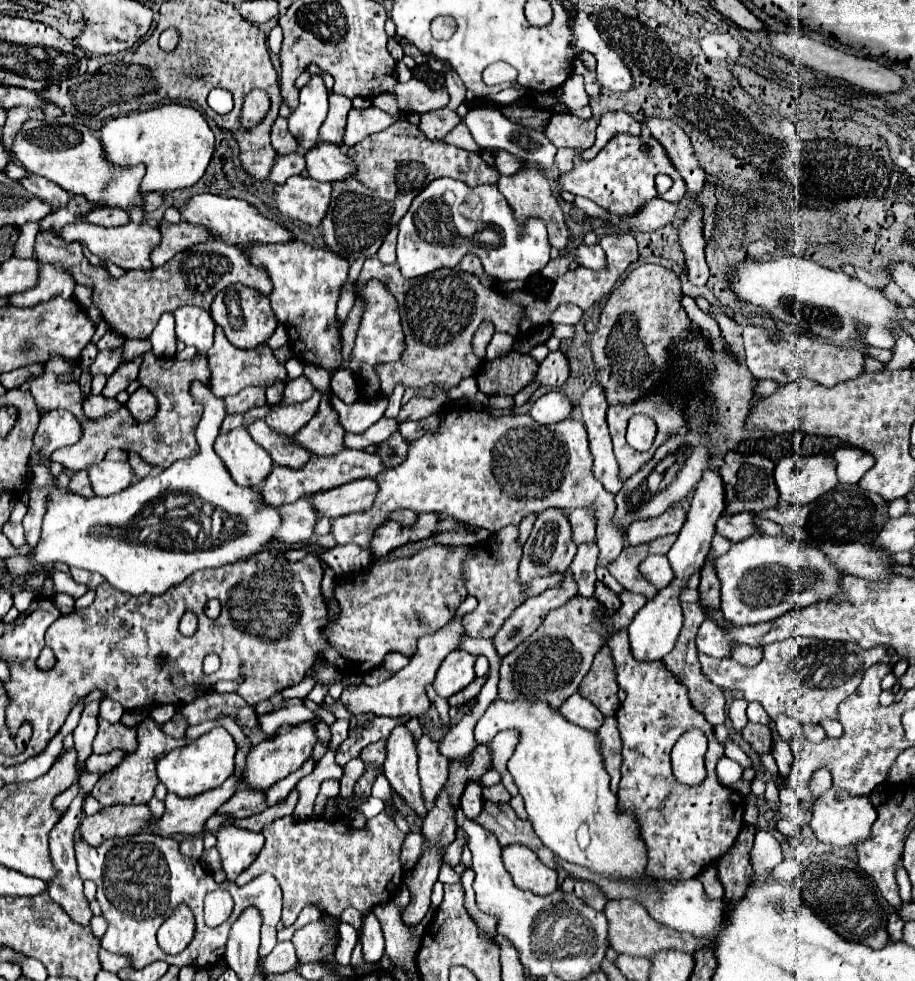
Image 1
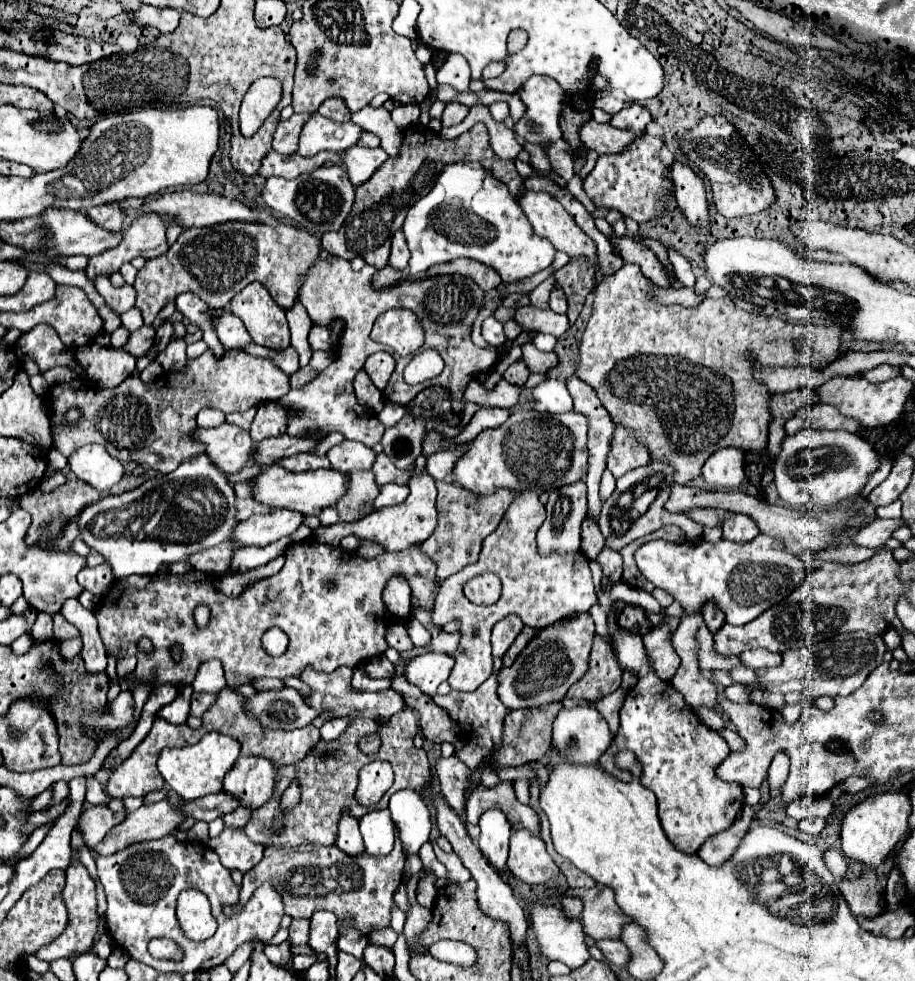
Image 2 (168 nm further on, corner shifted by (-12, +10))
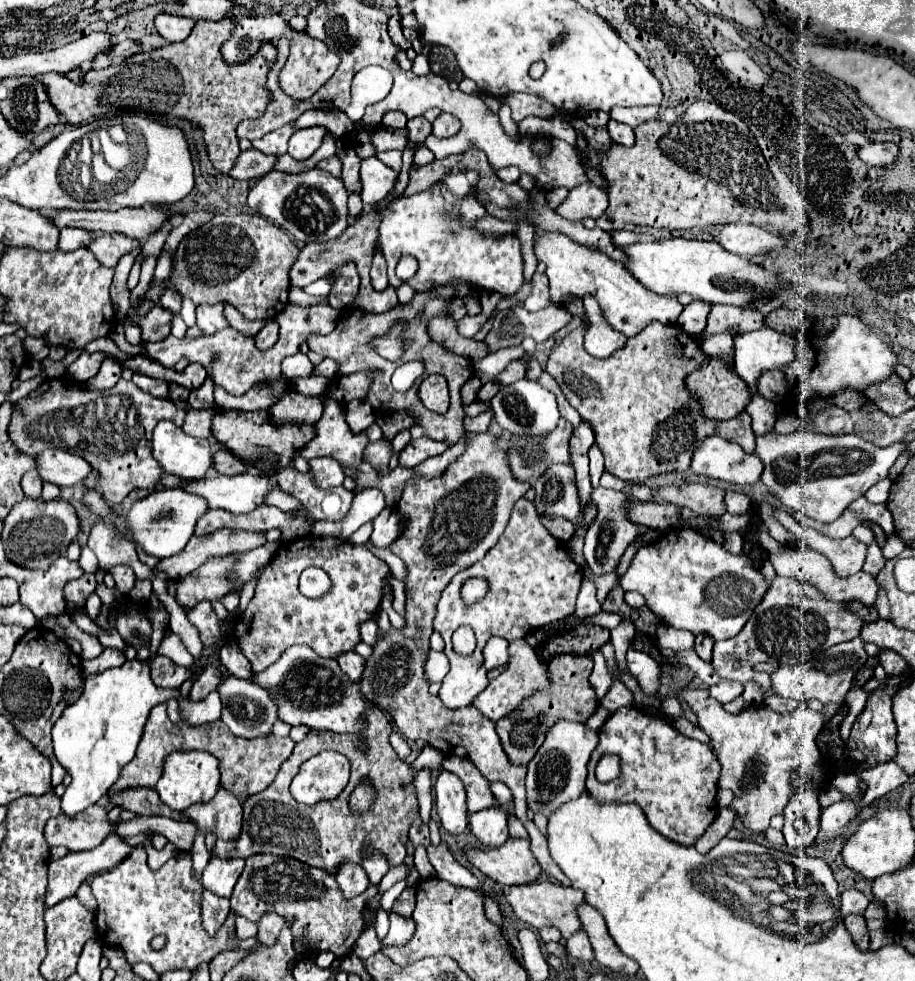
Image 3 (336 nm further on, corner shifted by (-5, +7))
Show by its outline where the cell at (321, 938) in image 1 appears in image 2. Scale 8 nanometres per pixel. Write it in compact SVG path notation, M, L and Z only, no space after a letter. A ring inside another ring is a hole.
M291 920L289 938L293 946L303 946L309 940L309 920Z

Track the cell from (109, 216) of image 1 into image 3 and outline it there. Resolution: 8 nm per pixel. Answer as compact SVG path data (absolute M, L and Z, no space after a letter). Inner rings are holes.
M62 229L60 231L60 251L76 251L80 247L88 247L94 239L94 233L88 233L86 229Z

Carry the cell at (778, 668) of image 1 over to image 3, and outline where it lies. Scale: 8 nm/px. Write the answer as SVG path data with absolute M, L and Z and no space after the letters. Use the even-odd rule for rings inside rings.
M856 637L852 641L844 641L840 645L834 645L832 649L826 649L812 661L806 661L804 665L778 667L778 671L772 673L772 691L780 697L796 699L800 703L806 703L810 699L818 699L820 703L838 703L852 689L856 673L868 661L868 653L864 645L866 643L860 637Z

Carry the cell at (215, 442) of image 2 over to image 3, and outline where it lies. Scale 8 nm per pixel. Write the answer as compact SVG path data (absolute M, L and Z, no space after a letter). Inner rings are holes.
M160 421L152 437L152 455L166 473L176 473L184 479L202 479L212 469L214 443L186 435L172 421Z

